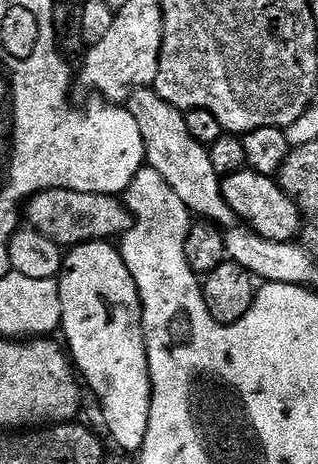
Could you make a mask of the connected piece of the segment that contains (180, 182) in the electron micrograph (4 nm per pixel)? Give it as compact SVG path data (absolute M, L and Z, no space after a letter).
M152 87L133 93L128 108L132 119L136 119L136 124L140 126L140 135L144 139L145 164L164 175L168 187L172 187L172 191L184 199L191 214L198 216L199 213L203 222L213 223L223 230L235 228L239 224L238 216L224 199L222 183L218 172L212 167L209 148L192 139L185 112L172 107L172 103L164 103L164 99L160 99Z

